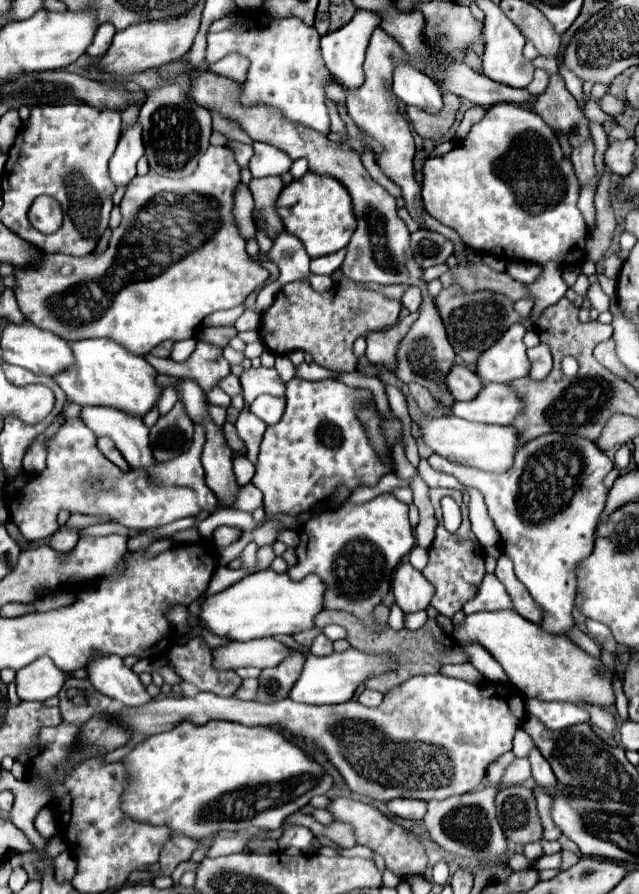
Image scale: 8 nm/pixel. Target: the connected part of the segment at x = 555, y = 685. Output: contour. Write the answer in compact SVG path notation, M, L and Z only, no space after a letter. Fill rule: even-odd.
M512 610L500 612L480 612L466 616L464 624L454 630L454 640L458 644L478 642L482 644L504 668L508 680L526 696L538 700L566 700L566 702L586 702L602 708L612 708L616 704L616 694L612 678L616 672L602 664L598 658L590 656L568 636L554 636L546 632L540 624L524 620Z

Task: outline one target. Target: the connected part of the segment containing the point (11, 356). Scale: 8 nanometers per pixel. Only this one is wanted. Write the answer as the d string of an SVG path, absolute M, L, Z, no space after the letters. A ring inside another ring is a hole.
M6 324L4 332L2 332L2 350L4 350L4 362L26 368L30 372L36 374L44 374L44 376L56 376L60 372L64 372L66 368L70 368L74 364L74 352L70 348L70 344L66 340L62 340L60 336L40 330L34 324Z

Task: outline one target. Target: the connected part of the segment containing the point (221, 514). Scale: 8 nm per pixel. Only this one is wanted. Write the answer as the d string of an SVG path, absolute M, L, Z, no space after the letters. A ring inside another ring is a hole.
M219 508L218 512L210 514L206 520L202 520L198 524L198 532L206 538L212 538L212 532L218 528L218 526L234 526L234 528L240 528L240 530L254 530L256 524L251 513L240 511L237 509Z

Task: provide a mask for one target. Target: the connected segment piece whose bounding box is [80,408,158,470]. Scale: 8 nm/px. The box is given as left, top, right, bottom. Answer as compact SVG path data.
M84 408L80 418L96 436L110 436L132 470L152 470L158 464L152 456L148 428L142 418L112 408Z

